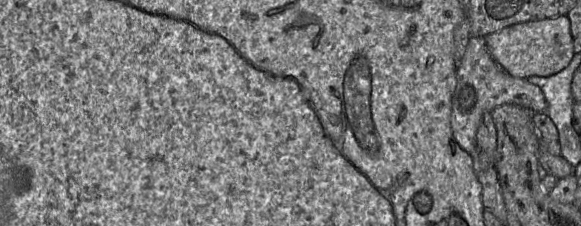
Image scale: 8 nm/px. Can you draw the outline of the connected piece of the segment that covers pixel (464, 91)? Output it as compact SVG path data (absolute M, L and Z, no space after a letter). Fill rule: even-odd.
M471 36L457 67L457 84L452 97L451 127L461 148L473 154L476 134L484 114L503 104L515 104L532 112L547 113L547 101L542 90L527 79L517 78L501 68L490 55L484 37Z

